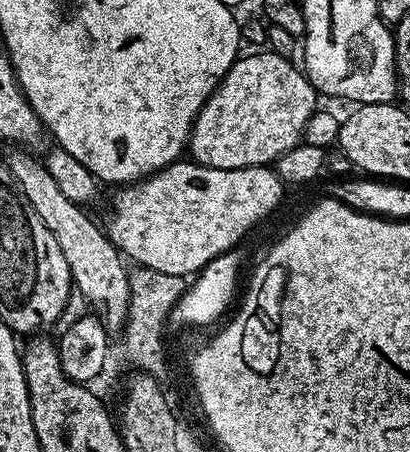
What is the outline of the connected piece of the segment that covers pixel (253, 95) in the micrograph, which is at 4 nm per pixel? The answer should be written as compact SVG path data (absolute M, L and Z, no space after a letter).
M250 52L245 56L239 56L235 58L234 62L230 65L230 70L226 75L222 77L222 83L216 87L215 90L210 93L210 98L200 108L200 112L196 116L194 125L190 128L190 140L188 143L188 154L195 162L199 162L202 166L208 168L224 168L225 170L231 170L232 168L248 168L249 166L270 166L277 163L278 157L284 152L288 152L292 147L299 145L302 142L302 133L304 132L304 124L308 124L308 116L312 116L314 111L319 109L320 95L314 86L306 77L305 73L301 69L298 70L293 65L295 64L289 58L282 58L280 55L273 52L265 52L266 54L260 54L264 52Z

